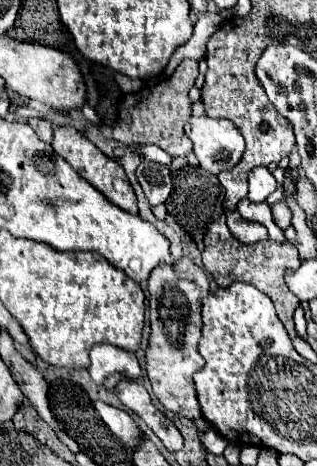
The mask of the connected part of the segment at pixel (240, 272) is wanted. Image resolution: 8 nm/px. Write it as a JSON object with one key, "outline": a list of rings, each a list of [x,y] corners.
{"outline":[[[222,214],[206,232],[204,236],[204,252],[202,252],[202,262],[204,268],[214,276],[214,280],[222,286],[228,288],[234,282],[248,282],[252,286],[256,286],[258,290],[262,290],[276,306],[276,314],[280,318],[280,322],[286,326],[288,334],[292,338],[298,338],[298,332],[294,328],[294,308],[298,306],[298,298],[288,290],[286,282],[284,282],[284,272],[288,270],[296,270],[296,266],[300,266],[300,258],[298,258],[298,250],[286,242],[286,244],[276,244],[274,240],[262,240],[262,242],[254,242],[254,244],[242,244],[236,242],[236,238],[232,236],[232,232],[226,226],[226,216]]]}

